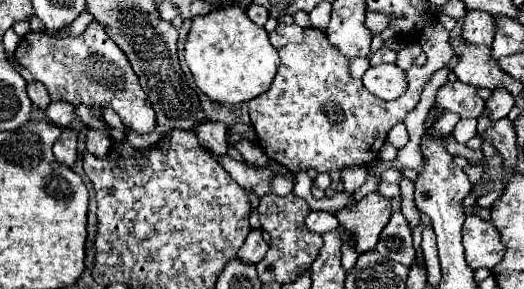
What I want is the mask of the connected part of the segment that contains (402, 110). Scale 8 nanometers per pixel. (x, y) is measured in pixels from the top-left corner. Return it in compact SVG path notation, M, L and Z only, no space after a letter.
M431 22L419 36L427 64L411 66L407 70L407 92L399 100L383 102L373 96L361 80L351 78L349 60L329 44L325 32L301 28L297 24L279 24L269 36L279 52L281 64L271 88L249 100L249 114L257 142L271 160L291 172L309 168L317 172L329 170L337 190L341 190L339 170L375 162L385 144L387 132L417 106L429 76L439 68L445 68L453 58L449 32L441 24Z

